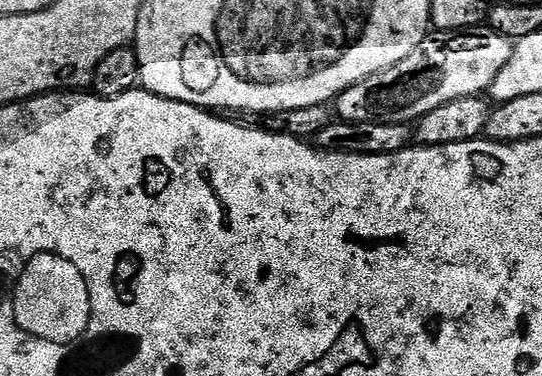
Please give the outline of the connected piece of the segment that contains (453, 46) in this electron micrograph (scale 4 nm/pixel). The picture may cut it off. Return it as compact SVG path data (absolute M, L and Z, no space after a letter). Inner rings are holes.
M475 26L471 30L443 30L430 33L399 64L347 88L335 99L335 114L342 122L416 123L418 118L435 112L439 104L463 96L481 96L499 76L503 64L511 60L514 43L502 34Z

